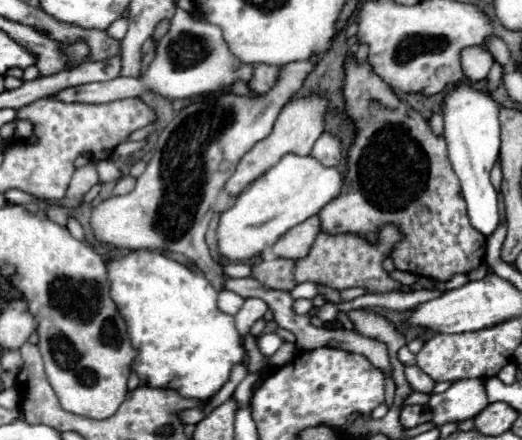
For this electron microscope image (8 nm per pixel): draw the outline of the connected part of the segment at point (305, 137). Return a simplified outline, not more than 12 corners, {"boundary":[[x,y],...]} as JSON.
{"boundary":[[296,98],[240,158],[224,192],[236,196],[286,154],[308,156],[326,100]]}

